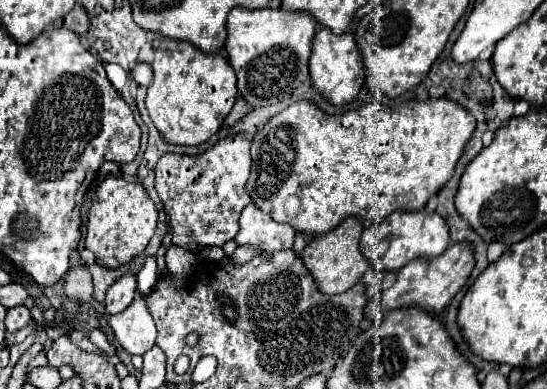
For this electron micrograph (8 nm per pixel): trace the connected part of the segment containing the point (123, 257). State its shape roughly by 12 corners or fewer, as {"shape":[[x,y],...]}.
{"shape":[[108,175],[88,213],[86,249],[128,265],[156,231],[138,181]]}

